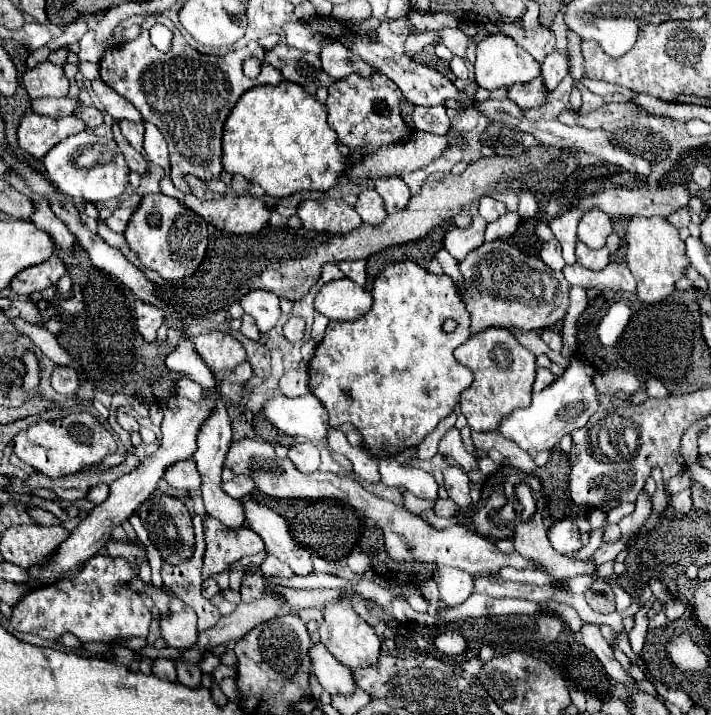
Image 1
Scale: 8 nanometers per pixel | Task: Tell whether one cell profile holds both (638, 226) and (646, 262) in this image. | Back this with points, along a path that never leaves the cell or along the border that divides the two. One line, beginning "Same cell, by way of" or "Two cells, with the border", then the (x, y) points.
Same cell, by way of (643, 244)

